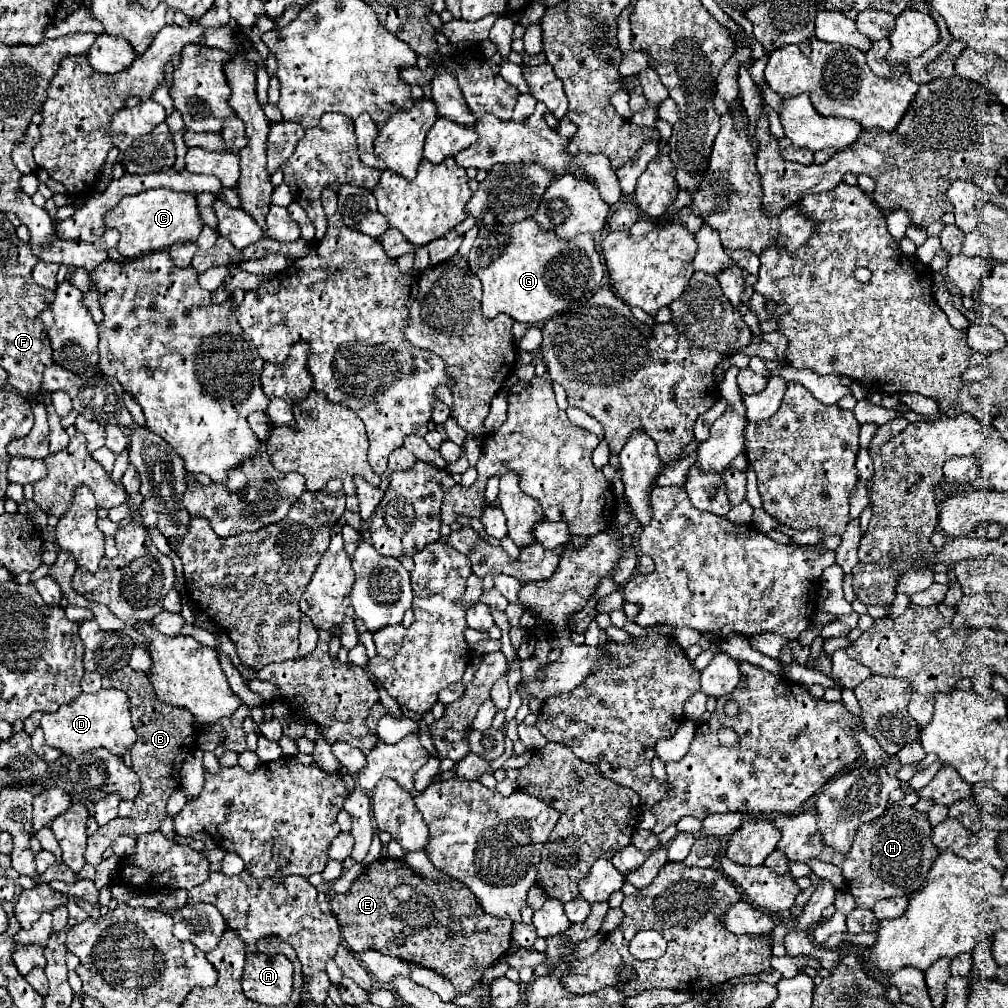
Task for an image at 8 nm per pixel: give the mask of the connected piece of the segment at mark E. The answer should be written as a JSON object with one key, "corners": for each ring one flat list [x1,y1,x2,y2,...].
{"corners":[[379,858,369,864,347,894,337,894,331,900,331,912,339,920,341,934,353,952,361,954,365,950,377,950,381,954,397,956,405,962,431,968,437,974,449,978,459,994,471,992,481,982,483,970,497,958,505,956,511,944,511,920,499,920,483,912,475,900,475,894,467,886,461,882,439,886,413,874,405,862,393,858]]}

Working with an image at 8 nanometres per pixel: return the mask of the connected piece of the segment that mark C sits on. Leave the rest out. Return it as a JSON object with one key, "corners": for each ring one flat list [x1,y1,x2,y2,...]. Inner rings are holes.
{"corners":[[157,188,157,190,145,190,135,196,125,196,115,208,111,208,105,214,105,226,119,230,121,240,117,244,117,250,121,252,123,258,133,260,151,254,153,250,193,244,203,228,203,222,199,216,195,194]]}

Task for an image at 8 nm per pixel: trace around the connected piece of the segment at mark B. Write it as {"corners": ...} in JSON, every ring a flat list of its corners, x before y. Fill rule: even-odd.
{"corners":[[125,666,113,674,105,676,103,688,123,690,123,692,127,692,127,696,131,700,133,728,135,728,139,740,135,740,135,744,131,746,129,752,131,752,133,770,137,772,137,776,141,780,141,790,139,790,139,796,133,800,135,808,131,810,131,814,127,818,115,818,107,826,101,826,95,834,91,834,87,838,85,860,91,866,97,866,103,860,103,852,115,842,115,838,119,838,123,834,139,836,139,834,159,830,161,822,167,816,165,804,167,804,169,796,173,794,173,790,177,788,177,784,181,782,181,778,179,778,181,764,185,762,187,752,191,752,195,748,195,736,193,736,195,732,193,732,191,712,187,712,185,708,171,708,171,704,163,704,155,696,145,672,137,672,129,666]]}

